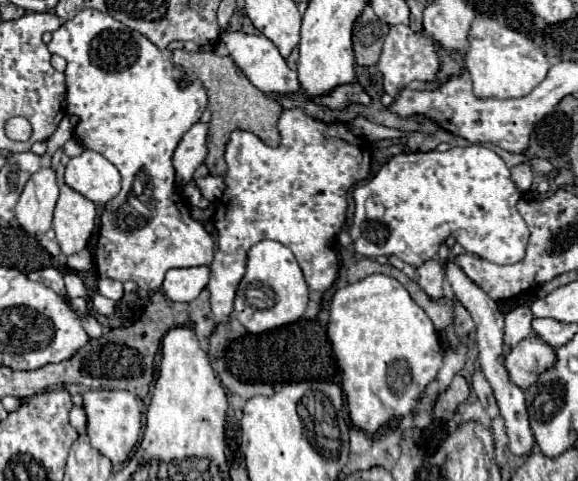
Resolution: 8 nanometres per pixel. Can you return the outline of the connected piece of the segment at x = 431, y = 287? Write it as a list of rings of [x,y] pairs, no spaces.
[[[394,255],[388,257],[388,261],[404,271],[412,281],[416,281],[430,299],[440,299],[442,297],[442,265],[436,261],[436,259],[430,259],[428,263],[420,265],[420,269],[414,269],[414,267],[408,267],[408,263],[396,259]]]

